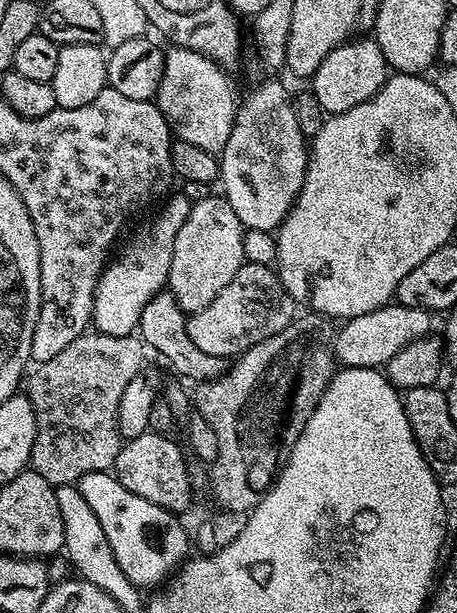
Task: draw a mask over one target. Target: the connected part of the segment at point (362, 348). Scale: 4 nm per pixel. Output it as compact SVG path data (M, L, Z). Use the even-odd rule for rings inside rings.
M398 302L386 304L384 308L373 310L369 314L354 316L346 321L335 334L333 351L336 361L345 368L382 369L409 342L422 336L432 335L436 317L425 308L410 308Z

